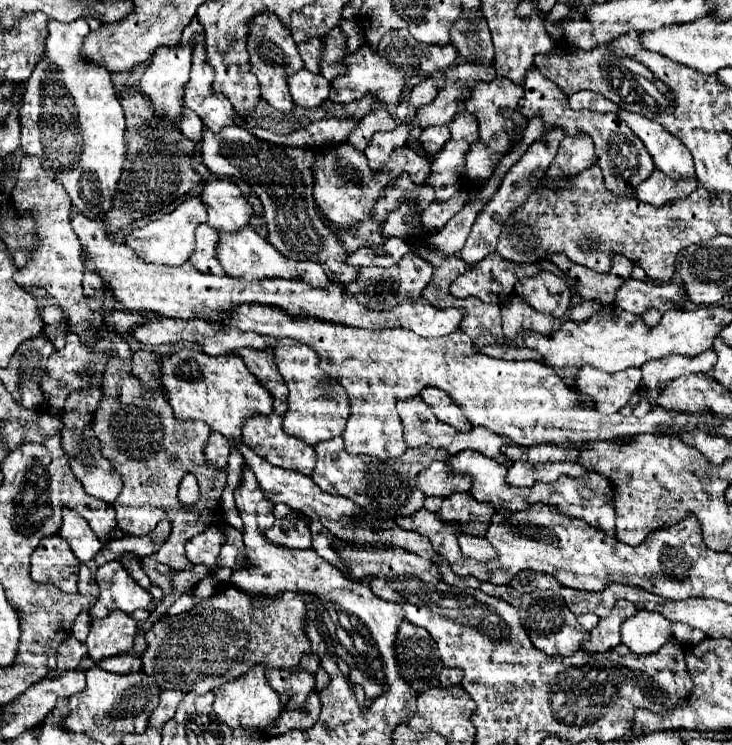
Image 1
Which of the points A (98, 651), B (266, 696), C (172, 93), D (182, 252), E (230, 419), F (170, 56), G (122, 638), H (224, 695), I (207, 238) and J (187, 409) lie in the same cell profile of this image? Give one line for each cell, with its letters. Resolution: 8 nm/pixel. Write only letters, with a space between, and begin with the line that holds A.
A G
B H
C F
D
E J
I

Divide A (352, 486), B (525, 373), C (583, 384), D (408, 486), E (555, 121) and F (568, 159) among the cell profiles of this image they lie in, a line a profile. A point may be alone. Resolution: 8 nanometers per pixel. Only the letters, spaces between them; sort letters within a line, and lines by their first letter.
A D
B
C
E
F

